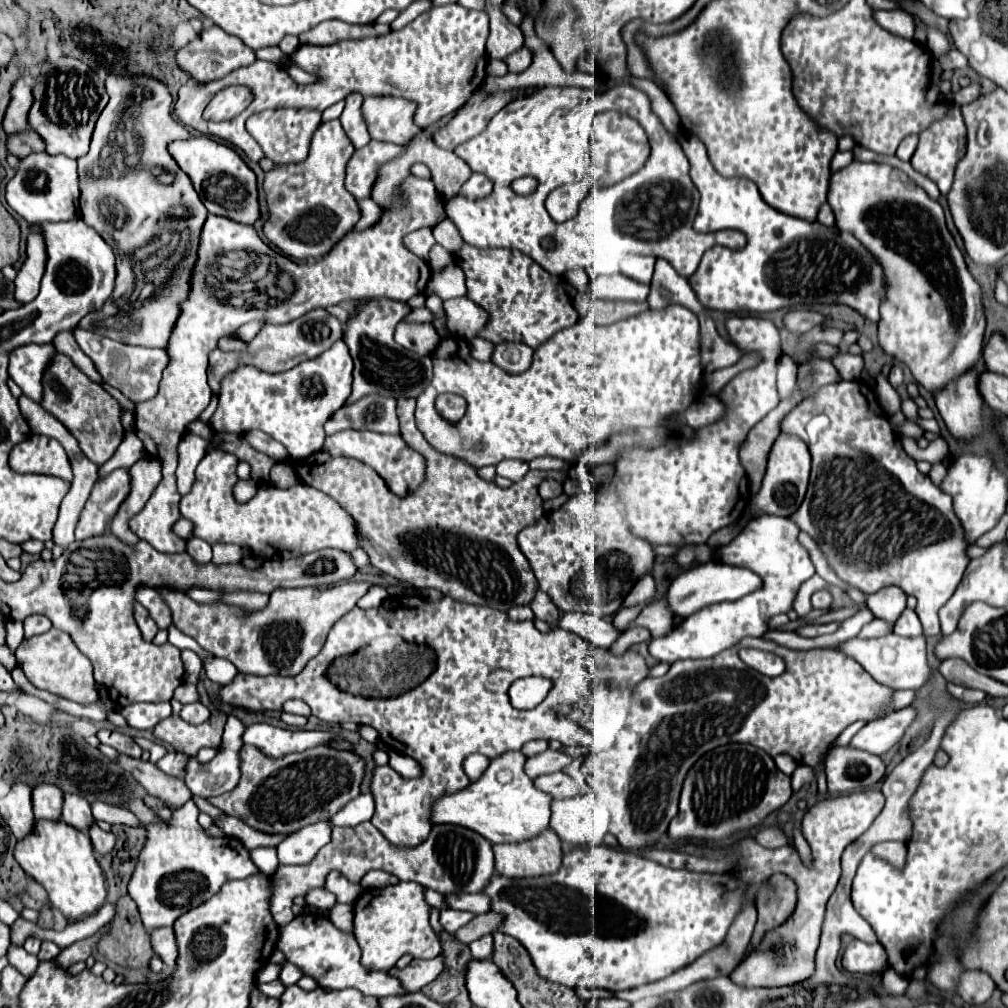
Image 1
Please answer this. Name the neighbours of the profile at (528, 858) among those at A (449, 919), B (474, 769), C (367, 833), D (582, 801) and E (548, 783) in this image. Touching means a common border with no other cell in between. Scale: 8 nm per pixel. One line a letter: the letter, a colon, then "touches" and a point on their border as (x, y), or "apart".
A: apart
B: apart
C: touches (493, 858)
D: touches (557, 835)
E: apart

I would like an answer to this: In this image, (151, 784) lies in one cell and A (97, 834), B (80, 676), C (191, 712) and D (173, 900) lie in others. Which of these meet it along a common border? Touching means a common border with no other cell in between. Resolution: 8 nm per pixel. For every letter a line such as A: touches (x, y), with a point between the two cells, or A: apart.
A: apart
B: apart
C: apart
D: touches (182, 805)

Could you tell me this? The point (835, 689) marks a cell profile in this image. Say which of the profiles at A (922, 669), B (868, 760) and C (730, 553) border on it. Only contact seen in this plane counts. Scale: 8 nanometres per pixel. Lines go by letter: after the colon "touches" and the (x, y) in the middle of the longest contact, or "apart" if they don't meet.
A: touches (864, 668)
B: touches (825, 753)
C: touches (717, 653)

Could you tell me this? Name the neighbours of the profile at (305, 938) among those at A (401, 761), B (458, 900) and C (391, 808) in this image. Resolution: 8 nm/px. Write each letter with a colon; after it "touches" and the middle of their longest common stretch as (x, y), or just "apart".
A: apart
B: apart
C: apart

